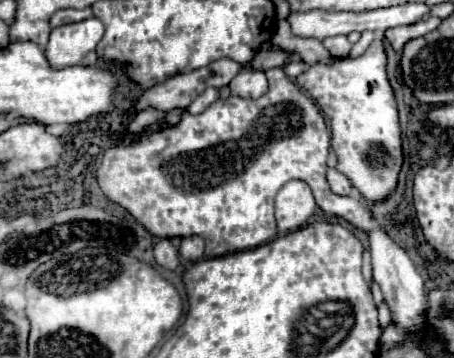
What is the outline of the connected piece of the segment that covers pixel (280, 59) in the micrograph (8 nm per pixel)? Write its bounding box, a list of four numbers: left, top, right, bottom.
[252,49,290,71]

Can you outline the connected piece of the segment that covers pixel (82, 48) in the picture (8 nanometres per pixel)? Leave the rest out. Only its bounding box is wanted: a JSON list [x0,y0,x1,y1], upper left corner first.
[44,17,104,69]

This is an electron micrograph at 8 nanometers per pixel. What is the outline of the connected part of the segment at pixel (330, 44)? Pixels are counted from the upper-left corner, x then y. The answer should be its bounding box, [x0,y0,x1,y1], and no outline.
[322,35,352,57]

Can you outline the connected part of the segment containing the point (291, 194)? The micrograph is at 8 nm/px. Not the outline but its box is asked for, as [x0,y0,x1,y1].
[276,181,316,235]

